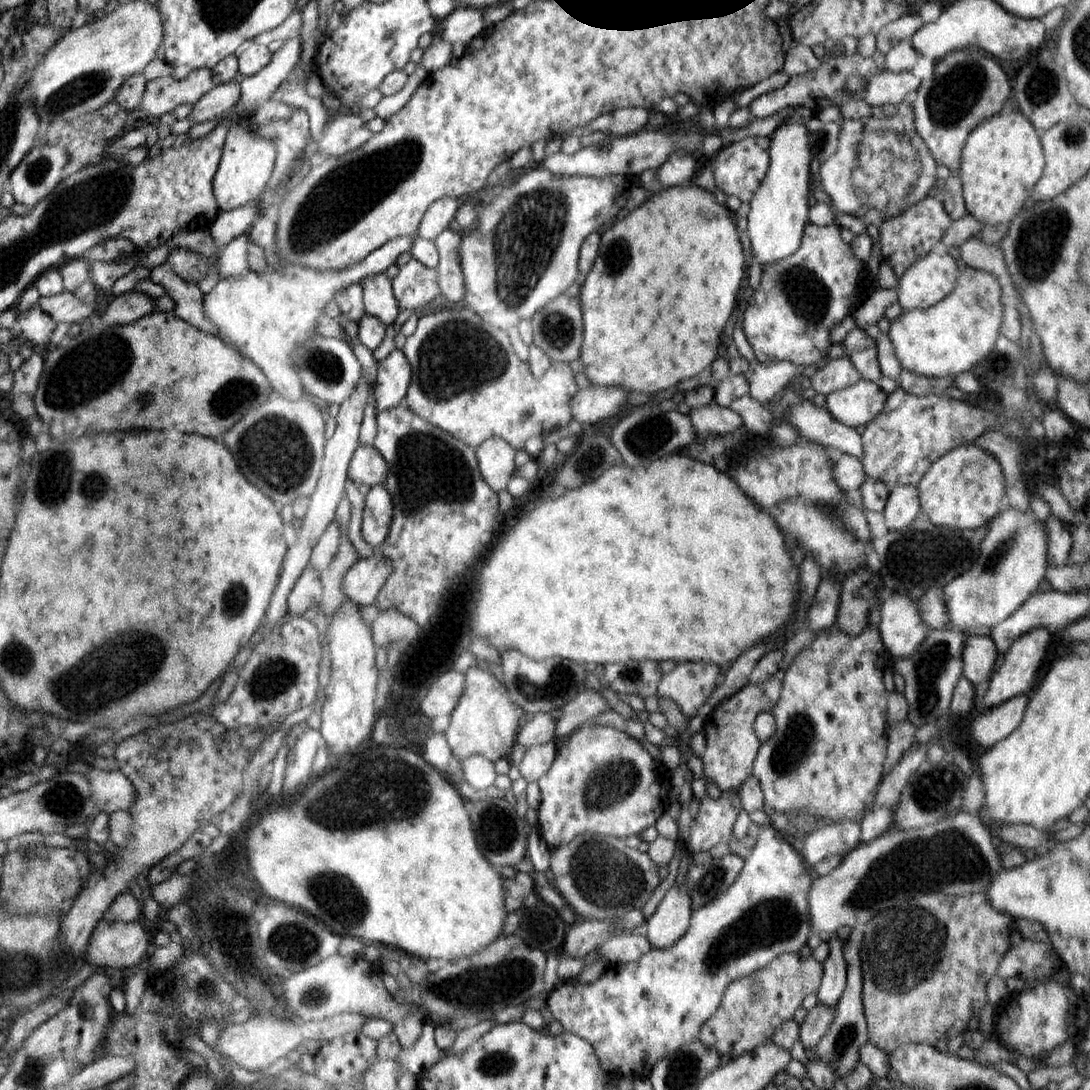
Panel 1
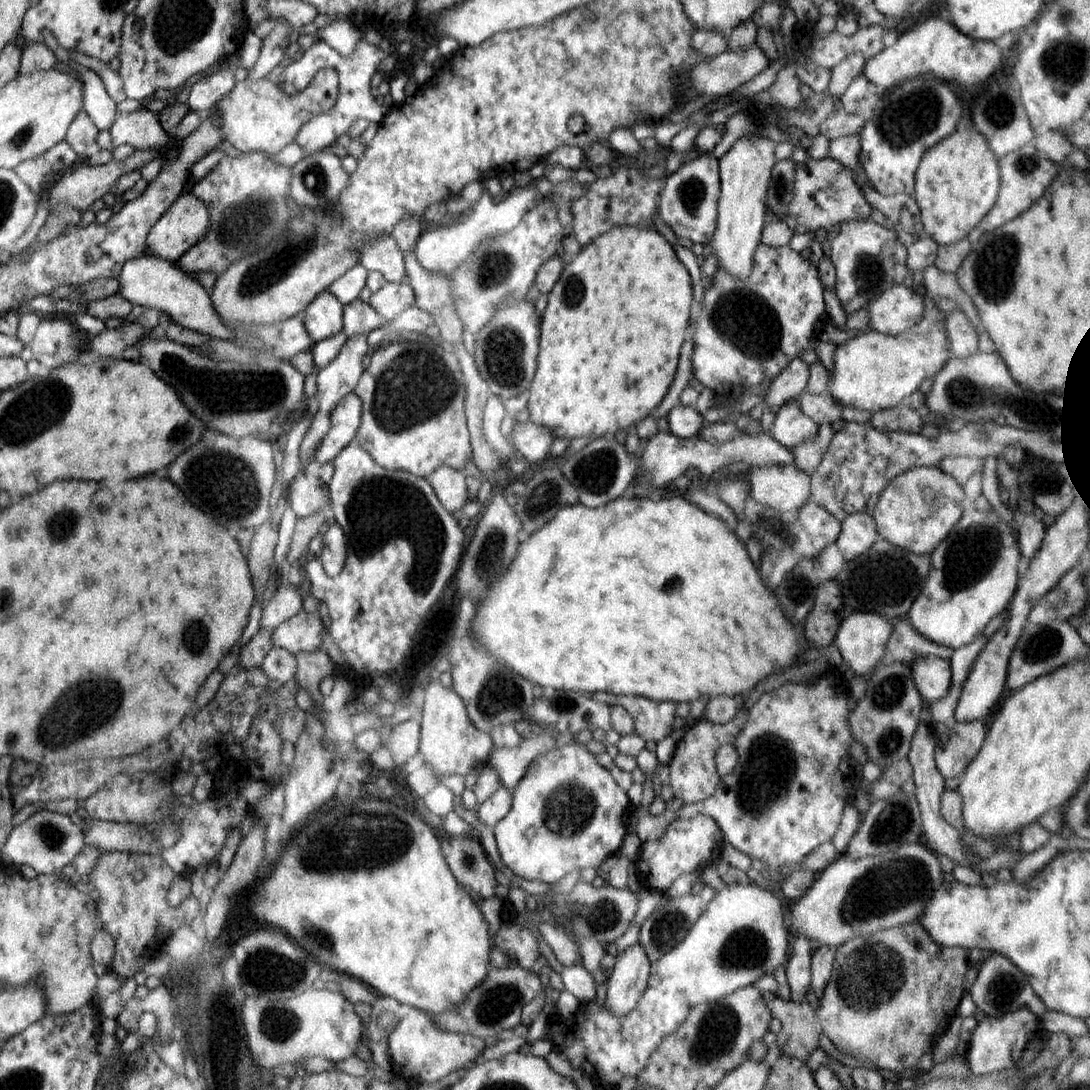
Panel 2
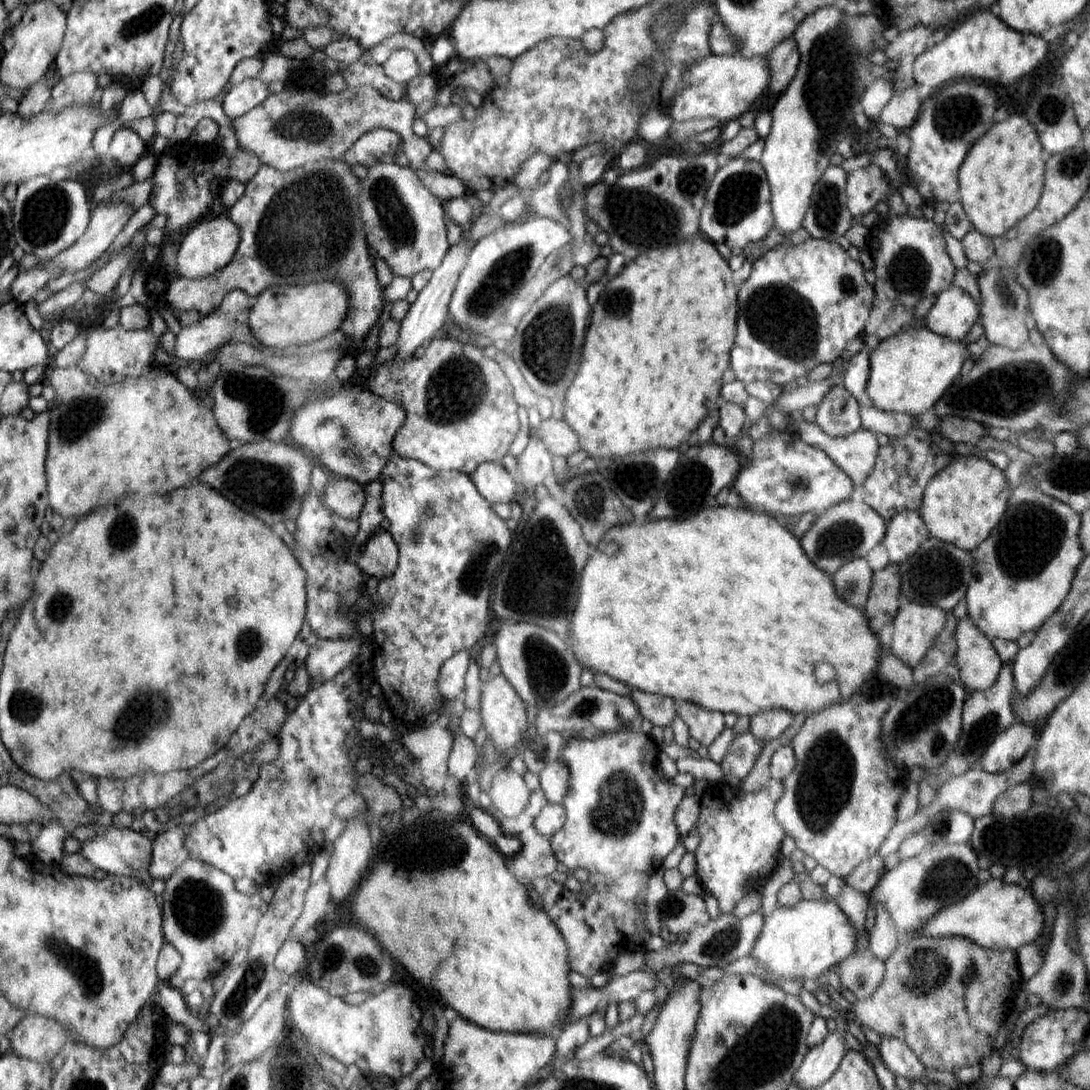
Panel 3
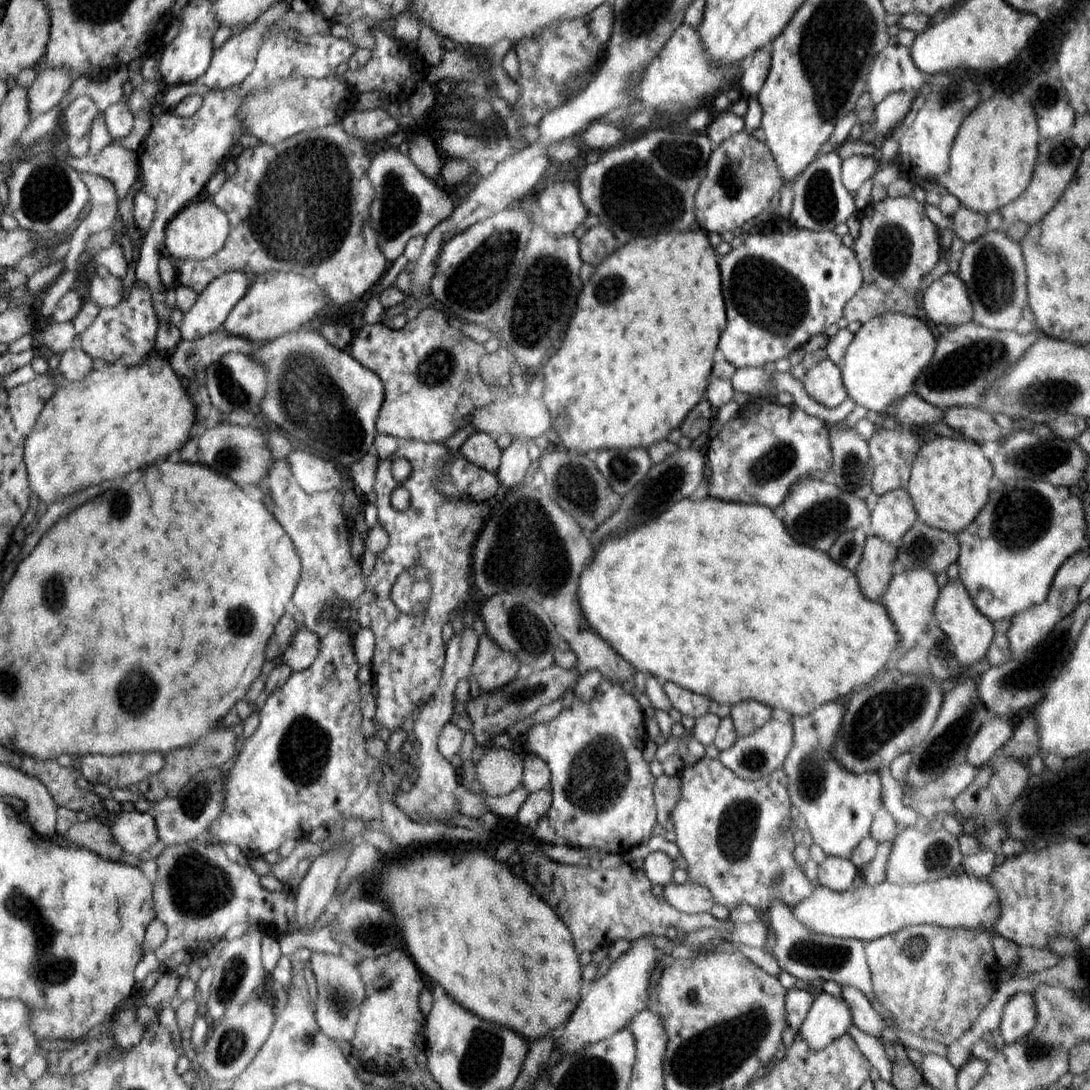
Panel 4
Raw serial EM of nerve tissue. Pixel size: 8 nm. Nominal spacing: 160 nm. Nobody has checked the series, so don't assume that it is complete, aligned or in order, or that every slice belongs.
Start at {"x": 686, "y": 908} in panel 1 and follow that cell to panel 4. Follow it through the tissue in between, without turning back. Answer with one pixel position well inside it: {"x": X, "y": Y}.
{"x": 647, "y": 1089}

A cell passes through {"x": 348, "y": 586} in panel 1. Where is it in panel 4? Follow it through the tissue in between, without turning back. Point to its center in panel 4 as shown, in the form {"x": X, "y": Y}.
{"x": 305, "y": 648}

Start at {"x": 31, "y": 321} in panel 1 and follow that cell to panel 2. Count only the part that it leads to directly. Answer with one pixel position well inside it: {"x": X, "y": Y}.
{"x": 3, "y": 373}

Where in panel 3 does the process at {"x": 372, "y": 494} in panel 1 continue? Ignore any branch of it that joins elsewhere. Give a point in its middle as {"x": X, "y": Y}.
{"x": 379, "y": 558}

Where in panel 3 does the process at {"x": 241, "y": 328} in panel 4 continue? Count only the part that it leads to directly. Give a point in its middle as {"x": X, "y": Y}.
{"x": 296, "y": 313}

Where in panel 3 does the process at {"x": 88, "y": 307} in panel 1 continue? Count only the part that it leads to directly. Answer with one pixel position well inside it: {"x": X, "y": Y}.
{"x": 12, "y": 344}

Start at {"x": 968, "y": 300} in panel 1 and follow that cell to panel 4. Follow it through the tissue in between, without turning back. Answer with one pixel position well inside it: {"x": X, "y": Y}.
{"x": 882, "y": 366}

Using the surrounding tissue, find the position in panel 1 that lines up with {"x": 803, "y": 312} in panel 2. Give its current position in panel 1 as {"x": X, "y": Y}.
{"x": 850, "y": 285}

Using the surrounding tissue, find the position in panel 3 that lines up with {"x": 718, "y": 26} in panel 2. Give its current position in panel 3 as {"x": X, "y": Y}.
{"x": 760, "y": 26}

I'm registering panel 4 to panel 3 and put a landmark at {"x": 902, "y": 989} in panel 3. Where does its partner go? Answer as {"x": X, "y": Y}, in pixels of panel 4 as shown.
{"x": 883, "y": 970}

